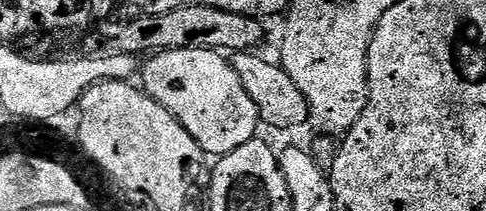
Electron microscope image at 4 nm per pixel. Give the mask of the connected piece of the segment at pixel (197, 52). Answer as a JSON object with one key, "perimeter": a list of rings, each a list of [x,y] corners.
{"perimeter":[[[183,48],[182,50],[162,50],[154,53],[148,59],[149,63],[144,63],[143,69],[139,74],[139,82],[146,94],[150,94],[152,98],[157,101],[163,108],[167,108],[167,112],[171,112],[171,116],[175,116],[175,120],[179,120],[179,124],[183,124],[185,131],[194,138],[199,144],[199,148],[205,151],[209,156],[220,156],[223,154],[230,154],[235,152],[235,148],[243,148],[243,144],[247,144],[255,137],[258,137],[259,131],[257,126],[262,125],[259,112],[255,108],[255,100],[251,100],[251,96],[247,96],[247,88],[243,88],[243,80],[239,80],[239,76],[235,72],[232,61],[224,53],[216,50],[200,50],[199,48]]]}

